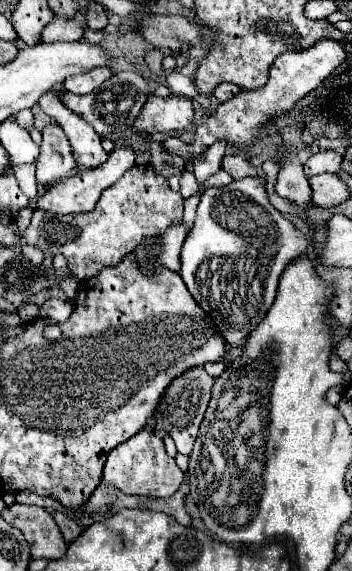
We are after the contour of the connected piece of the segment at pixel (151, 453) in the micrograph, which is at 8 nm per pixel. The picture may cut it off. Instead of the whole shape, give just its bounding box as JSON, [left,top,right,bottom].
[102,430,184,498]

